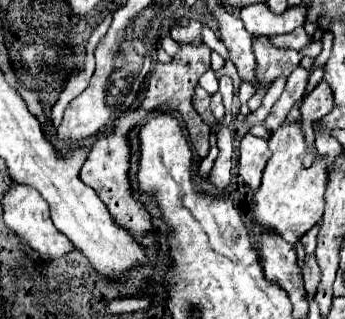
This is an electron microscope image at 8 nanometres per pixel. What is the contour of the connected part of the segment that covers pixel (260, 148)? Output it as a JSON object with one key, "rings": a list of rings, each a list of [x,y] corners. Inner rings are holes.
{"rings":[[[247,133],[241,139],[239,145],[239,175],[245,179],[245,183],[257,191],[261,185],[261,173],[271,157],[269,145],[265,139],[259,139],[251,133]]]}

